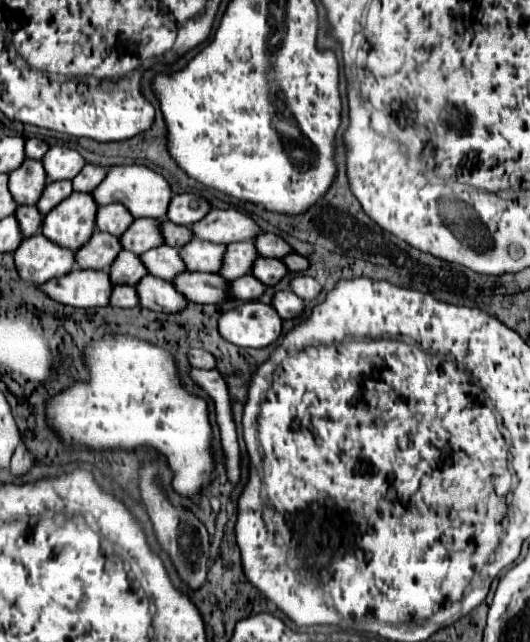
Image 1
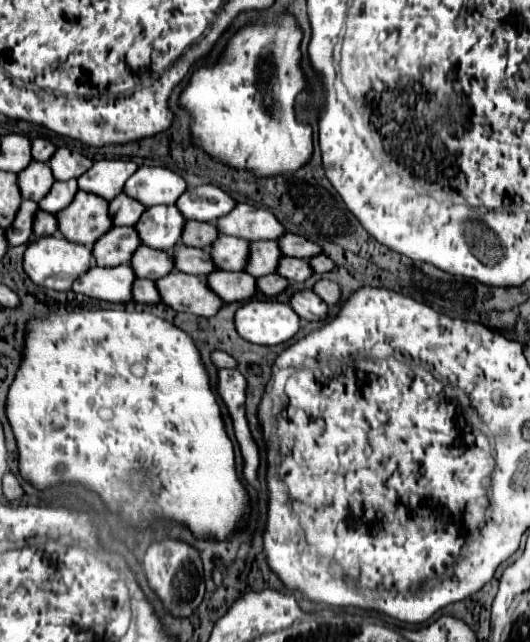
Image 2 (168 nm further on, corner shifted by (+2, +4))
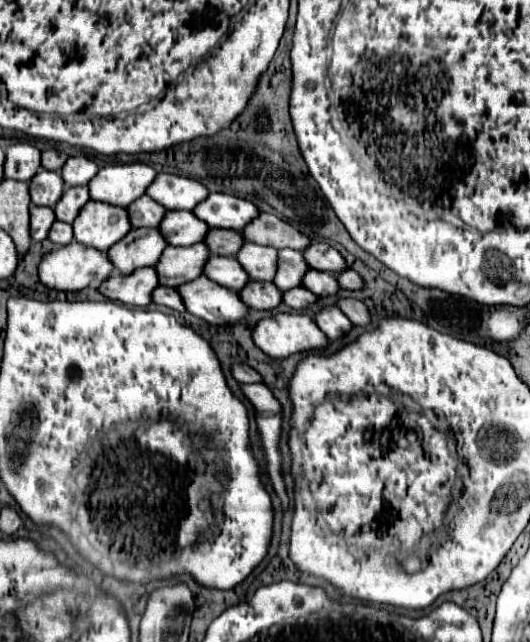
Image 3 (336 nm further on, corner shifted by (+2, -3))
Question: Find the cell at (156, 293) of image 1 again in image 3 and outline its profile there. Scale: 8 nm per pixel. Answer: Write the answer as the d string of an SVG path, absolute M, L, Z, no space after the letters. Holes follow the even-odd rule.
M198 276L198 280L178 286L178 294L182 296L186 310L208 324L220 326L236 322L248 310L238 298L238 292L228 290L206 276Z

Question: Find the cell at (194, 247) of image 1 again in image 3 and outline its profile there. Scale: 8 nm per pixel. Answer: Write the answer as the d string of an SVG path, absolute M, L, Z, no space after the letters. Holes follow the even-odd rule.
M246 242L238 250L236 260L242 264L242 268L246 268L246 274L252 280L270 282L276 274L276 248Z

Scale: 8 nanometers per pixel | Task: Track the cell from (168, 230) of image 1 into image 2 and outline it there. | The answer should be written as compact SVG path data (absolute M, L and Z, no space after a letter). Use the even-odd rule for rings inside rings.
M188 221L186 231L182 233L182 243L188 247L210 247L220 237L220 231L214 223L202 223L202 221Z

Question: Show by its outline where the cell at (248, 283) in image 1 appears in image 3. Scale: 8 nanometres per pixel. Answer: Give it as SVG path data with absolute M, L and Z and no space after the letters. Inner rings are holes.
M298 286L298 288L292 288L290 292L284 292L282 300L290 308L306 308L308 304L312 304L316 300L316 296L312 292L308 292L306 288Z

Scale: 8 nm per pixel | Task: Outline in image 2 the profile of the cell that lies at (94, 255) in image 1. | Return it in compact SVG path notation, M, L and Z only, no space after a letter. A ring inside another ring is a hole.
M114 227L102 237L102 241L98 241L98 245L94 245L94 261L100 267L128 265L140 245L142 241L134 227Z

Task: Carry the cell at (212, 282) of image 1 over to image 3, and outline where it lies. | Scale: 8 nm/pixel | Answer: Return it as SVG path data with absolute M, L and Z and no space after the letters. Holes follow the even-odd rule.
M250 280L246 282L246 288L238 290L238 294L248 308L258 308L258 310L272 310L282 302L282 292L272 282Z

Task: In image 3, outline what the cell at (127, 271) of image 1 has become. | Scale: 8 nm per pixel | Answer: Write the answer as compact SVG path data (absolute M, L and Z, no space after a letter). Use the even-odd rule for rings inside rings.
M204 242L186 246L186 248L166 246L158 264L154 266L158 272L158 282L162 286L176 288L184 282L198 278L202 274L202 266L208 256L210 256L210 252Z

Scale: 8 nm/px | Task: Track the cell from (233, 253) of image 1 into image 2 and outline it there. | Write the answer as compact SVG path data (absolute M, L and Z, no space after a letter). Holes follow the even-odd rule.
M252 241L250 247L250 271L254 277L276 273L280 259L284 257L278 241Z

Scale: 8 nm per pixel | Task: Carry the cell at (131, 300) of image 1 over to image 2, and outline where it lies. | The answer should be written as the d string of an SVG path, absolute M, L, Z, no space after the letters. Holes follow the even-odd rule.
M138 279L134 283L134 301L138 303L158 303L160 293L152 279Z

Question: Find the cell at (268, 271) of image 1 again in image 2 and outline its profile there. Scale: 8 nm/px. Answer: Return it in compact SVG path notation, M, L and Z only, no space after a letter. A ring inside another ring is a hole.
M284 257L280 261L280 267L278 267L278 273L290 281L296 281L296 283L304 283L308 277L312 277L312 265L310 261L306 259L296 259L296 257Z

